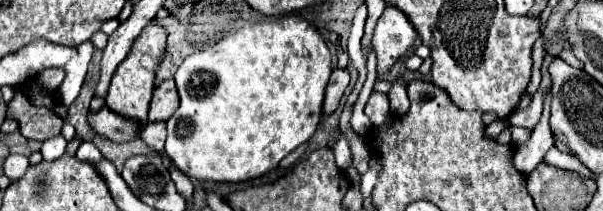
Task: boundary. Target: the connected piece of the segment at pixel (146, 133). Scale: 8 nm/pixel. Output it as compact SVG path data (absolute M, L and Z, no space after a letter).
M159 121L159 123L147 123L147 125L143 127L143 131L141 131L139 137L141 137L141 139L143 139L143 141L153 149L153 151L161 153L163 165L168 168L171 161L164 151L166 135L166 122Z

